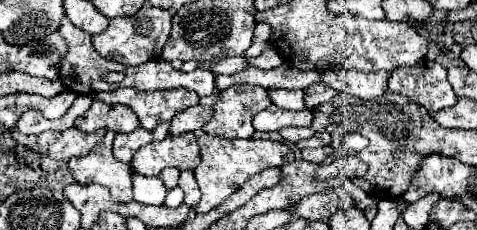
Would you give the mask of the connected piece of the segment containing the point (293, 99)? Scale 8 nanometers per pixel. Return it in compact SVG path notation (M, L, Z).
M268 89L268 97L280 109L306 109L304 93L300 89L294 89L294 91L288 91L288 89Z

